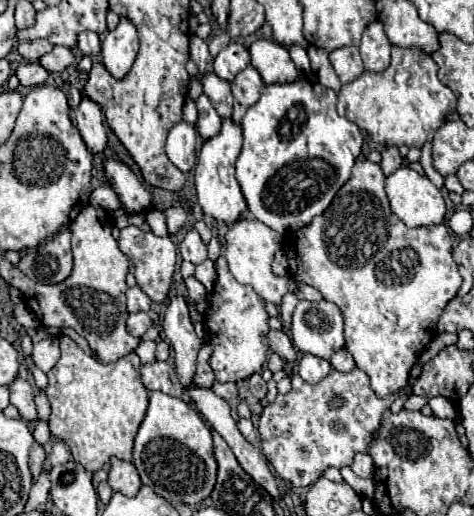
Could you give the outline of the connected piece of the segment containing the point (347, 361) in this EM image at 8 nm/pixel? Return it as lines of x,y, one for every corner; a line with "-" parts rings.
338,349
332,357
330,357
330,365
336,371
352,371
356,367
352,355
346,349

